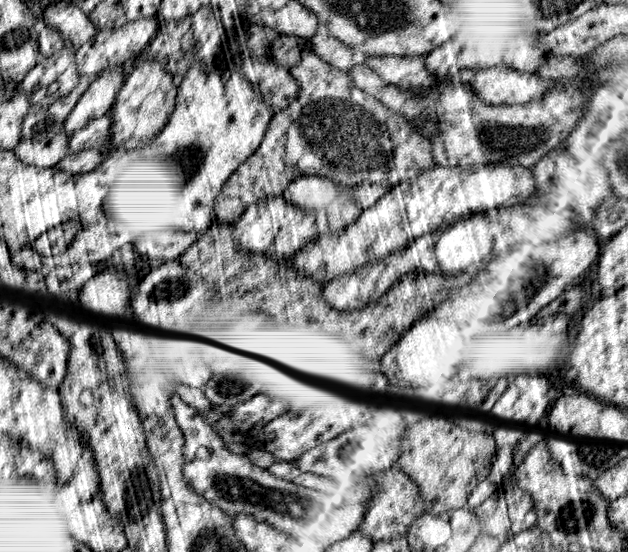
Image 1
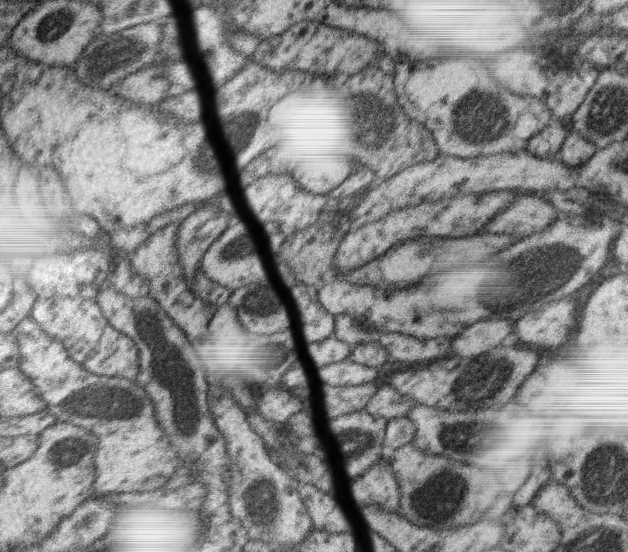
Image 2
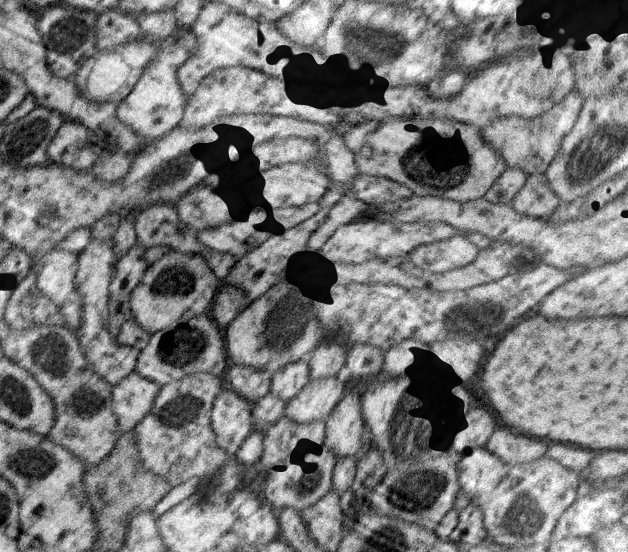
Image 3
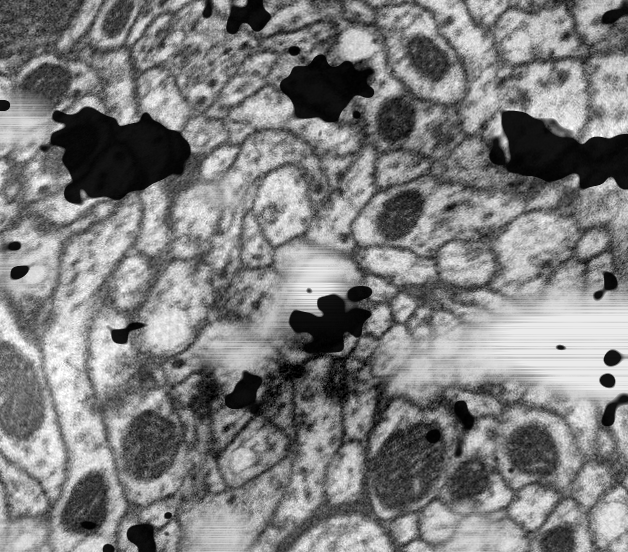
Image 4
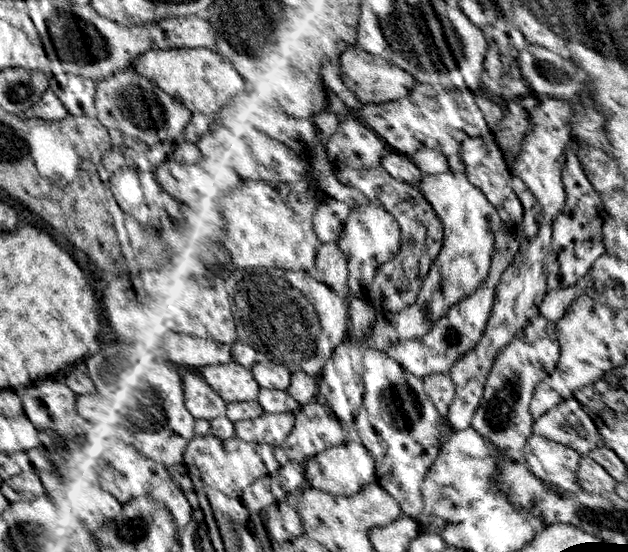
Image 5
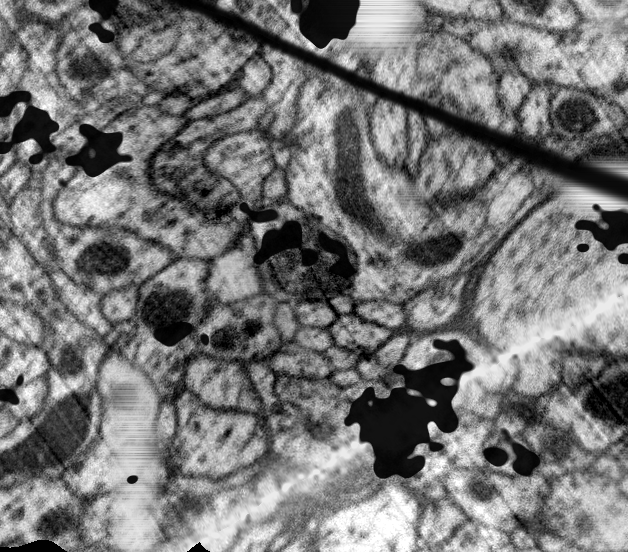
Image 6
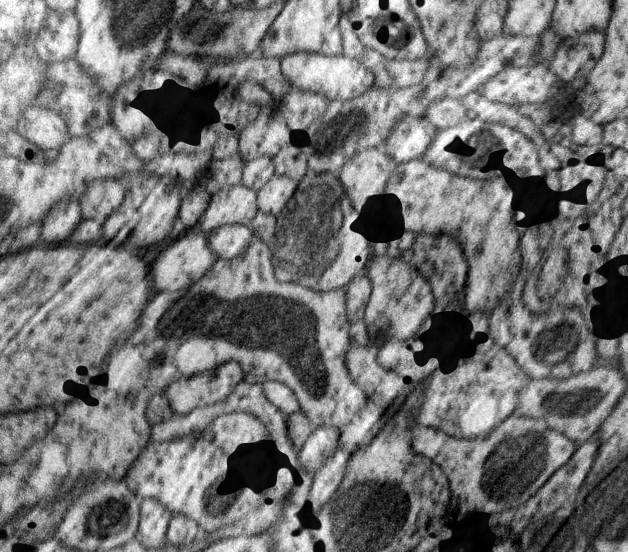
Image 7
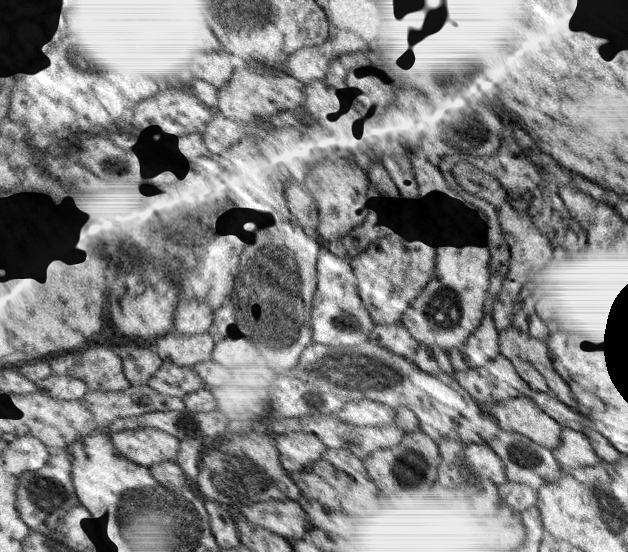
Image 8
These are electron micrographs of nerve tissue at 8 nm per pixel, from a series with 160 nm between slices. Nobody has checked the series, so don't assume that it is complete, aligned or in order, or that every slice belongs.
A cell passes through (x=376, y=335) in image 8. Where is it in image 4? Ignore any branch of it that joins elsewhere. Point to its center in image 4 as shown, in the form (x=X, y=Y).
(x=421, y=219)

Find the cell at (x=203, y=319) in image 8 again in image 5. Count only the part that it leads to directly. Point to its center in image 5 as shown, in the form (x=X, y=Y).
(x=191, y=352)

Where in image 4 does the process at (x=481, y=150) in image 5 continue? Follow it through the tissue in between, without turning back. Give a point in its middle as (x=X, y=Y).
(x=250, y=78)

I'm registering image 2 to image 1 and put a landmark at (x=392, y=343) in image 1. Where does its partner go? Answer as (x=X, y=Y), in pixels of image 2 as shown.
(x=389, y=298)

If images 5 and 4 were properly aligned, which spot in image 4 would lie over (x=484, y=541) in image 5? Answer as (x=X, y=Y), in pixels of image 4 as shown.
(x=579, y=127)

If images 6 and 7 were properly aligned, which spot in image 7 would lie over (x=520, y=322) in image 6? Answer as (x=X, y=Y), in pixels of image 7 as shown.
(x=73, y=272)

